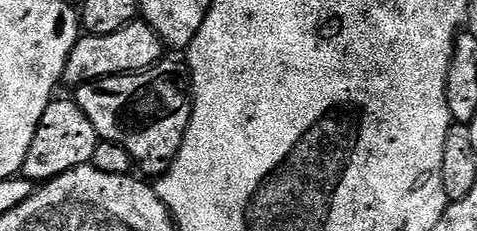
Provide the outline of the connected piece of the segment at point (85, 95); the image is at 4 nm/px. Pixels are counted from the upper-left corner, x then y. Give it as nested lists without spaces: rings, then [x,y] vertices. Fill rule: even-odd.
[[[170,57],[135,75],[114,75],[92,83],[83,83],[80,87],[74,88],[73,98],[85,113],[85,117],[89,117],[100,140],[121,145],[121,149],[131,154],[134,166],[144,171],[144,176],[158,177],[168,171],[181,149],[193,113],[191,72],[187,70],[186,62],[174,63]]]

